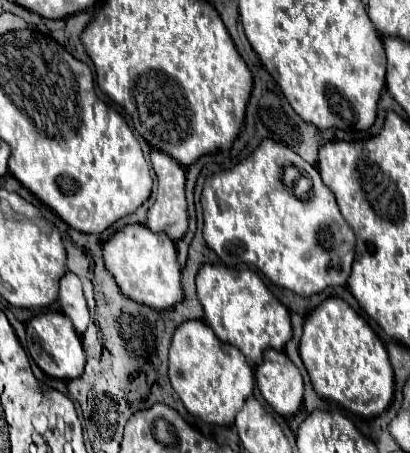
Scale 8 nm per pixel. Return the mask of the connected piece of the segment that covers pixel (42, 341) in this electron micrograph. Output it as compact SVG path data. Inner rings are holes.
M50 311L50 313L36 315L34 319L30 319L26 323L26 333L28 333L26 347L32 355L32 359L36 361L36 365L46 375L56 377L56 379L76 379L82 375L84 363L86 363L86 357L82 351L82 341L80 341L80 335L74 331L72 321L64 313Z

